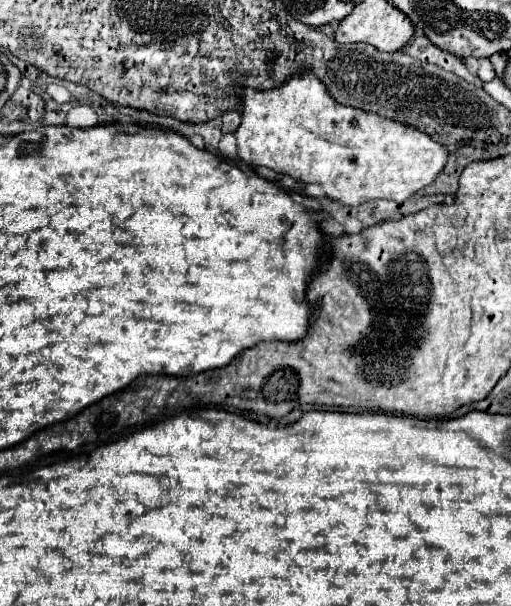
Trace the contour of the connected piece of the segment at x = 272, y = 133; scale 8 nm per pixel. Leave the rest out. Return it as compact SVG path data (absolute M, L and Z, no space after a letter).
M313 75L291 77L287 83L273 91L241 89L241 99L243 123L235 133L239 159L253 167L267 167L277 175L289 175L305 185L323 185L325 195L341 203L343 207L357 207L371 199L389 199L403 203L419 189L431 185L447 161L447 151L443 149L443 145L431 141L429 135L375 113L339 105L329 95L325 85Z

